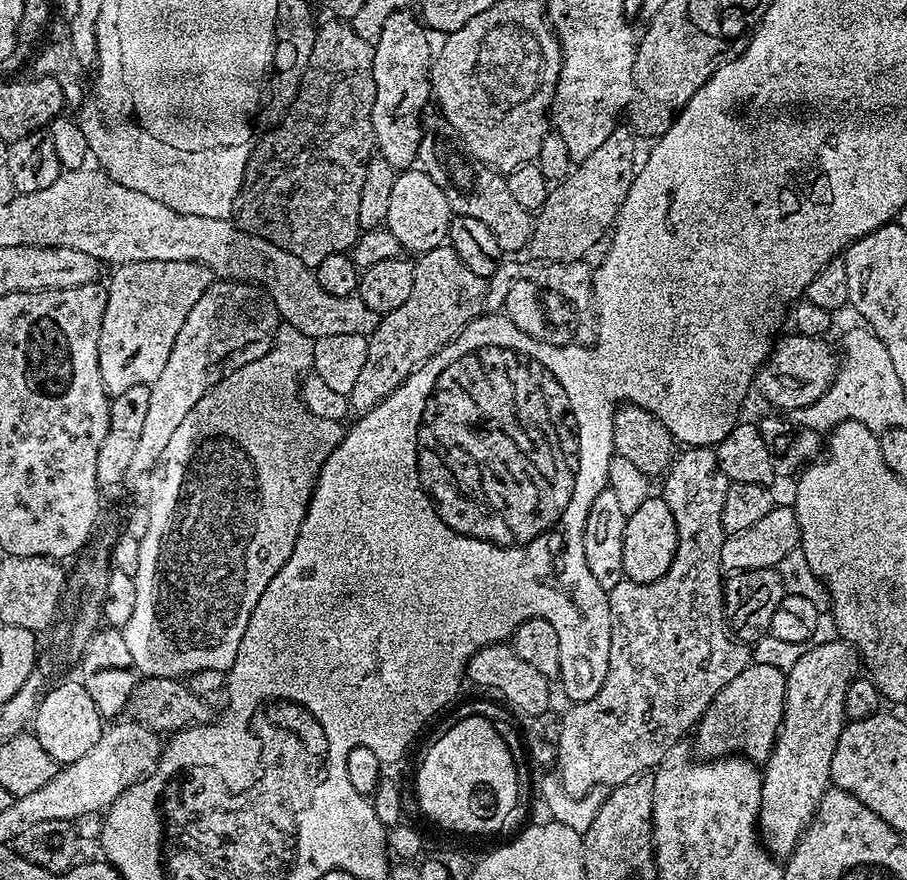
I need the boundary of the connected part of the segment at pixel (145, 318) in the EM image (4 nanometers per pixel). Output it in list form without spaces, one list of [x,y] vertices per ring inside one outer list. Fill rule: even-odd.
[[[197,260],[190,262],[130,262],[129,264],[119,265],[113,272],[116,273],[113,274],[112,281],[107,281],[106,284],[108,290],[106,314],[102,314],[102,330],[98,338],[98,366],[102,374],[104,389],[108,392],[109,397],[131,390],[133,386],[142,386],[143,384],[150,386],[156,381],[158,374],[162,374],[166,362],[170,362],[170,350],[174,350],[174,338],[178,338],[178,330],[182,330],[182,322],[186,322],[186,314],[190,314],[194,302],[198,302],[198,298],[202,298],[202,294],[206,294],[206,290],[214,282],[214,277],[211,270],[208,269],[208,265],[200,264]]]

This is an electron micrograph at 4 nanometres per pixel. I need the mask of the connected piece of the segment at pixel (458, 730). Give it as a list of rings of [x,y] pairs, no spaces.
[[[461,715],[457,724],[452,724],[432,745],[428,748],[428,753],[420,760],[420,769],[416,772],[416,800],[420,803],[420,808],[436,824],[441,824],[444,828],[449,828],[452,832],[465,832],[468,836],[484,836],[487,832],[500,832],[506,822],[506,814],[514,810],[514,802],[518,798],[518,774],[516,773],[516,763],[510,754],[510,746],[502,742],[502,734],[498,734],[495,723],[486,716],[466,716]]]

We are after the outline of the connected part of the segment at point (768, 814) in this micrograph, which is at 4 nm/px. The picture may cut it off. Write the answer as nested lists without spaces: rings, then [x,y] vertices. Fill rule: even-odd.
[[[839,638],[825,644],[813,643],[808,652],[786,672],[788,685],[784,699],[784,720],[776,734],[776,745],[762,770],[762,802],[758,817],[758,832],[762,843],[777,858],[791,857],[792,851],[812,824],[824,793],[829,791],[832,775],[830,762],[846,723],[844,703],[848,684],[855,680],[862,668],[862,660],[847,640]]]

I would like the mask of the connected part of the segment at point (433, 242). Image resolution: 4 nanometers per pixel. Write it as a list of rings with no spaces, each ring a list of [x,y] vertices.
[[[413,166],[401,171],[394,182],[394,190],[390,190],[390,210],[386,227],[394,238],[398,238],[401,249],[408,248],[415,254],[423,254],[441,247],[449,239],[449,228],[454,213],[448,204],[448,193],[434,182],[419,167]]]

